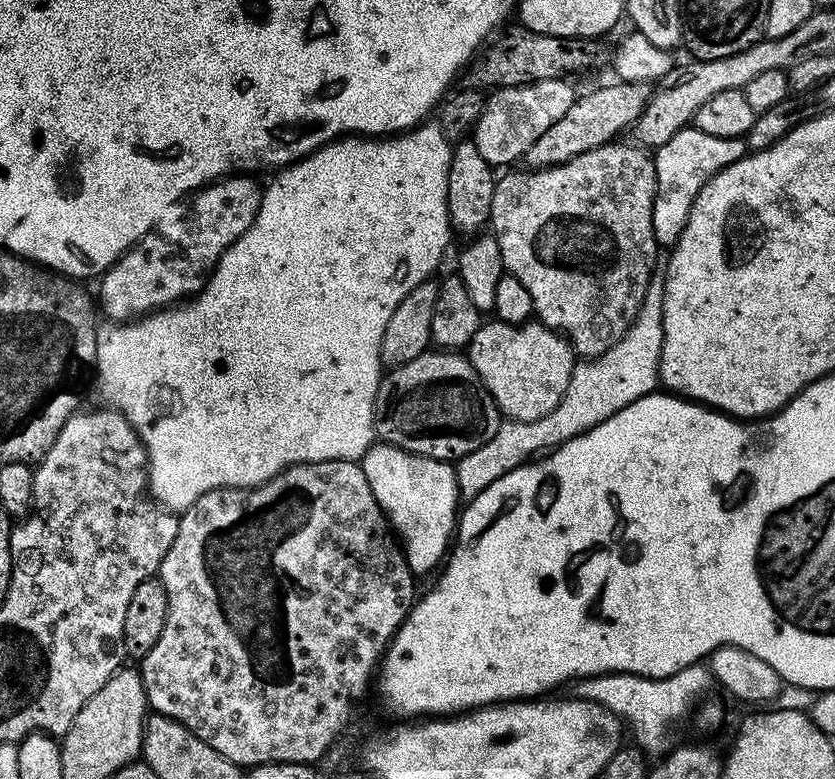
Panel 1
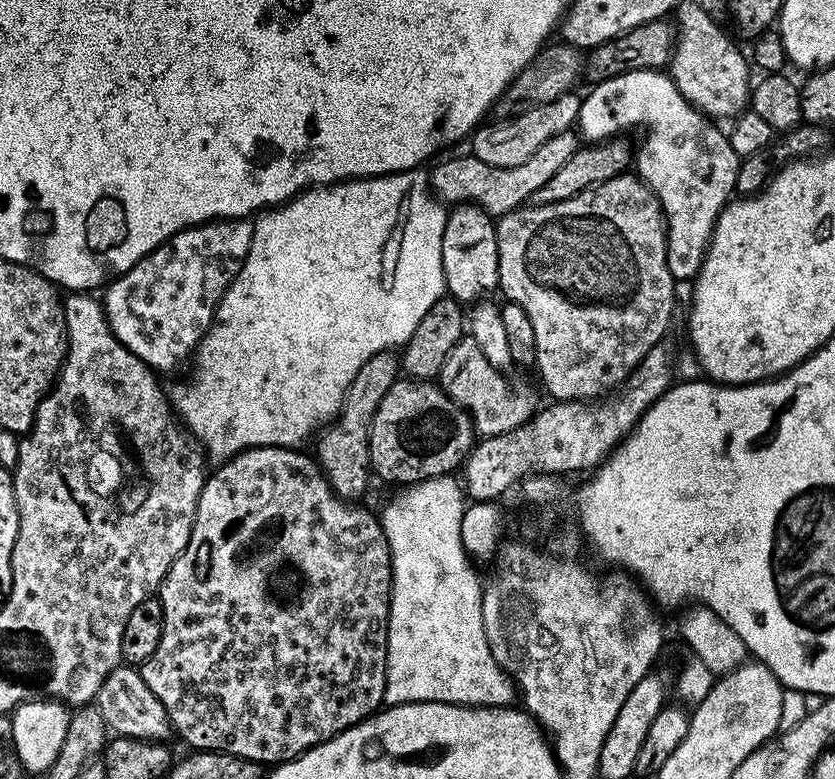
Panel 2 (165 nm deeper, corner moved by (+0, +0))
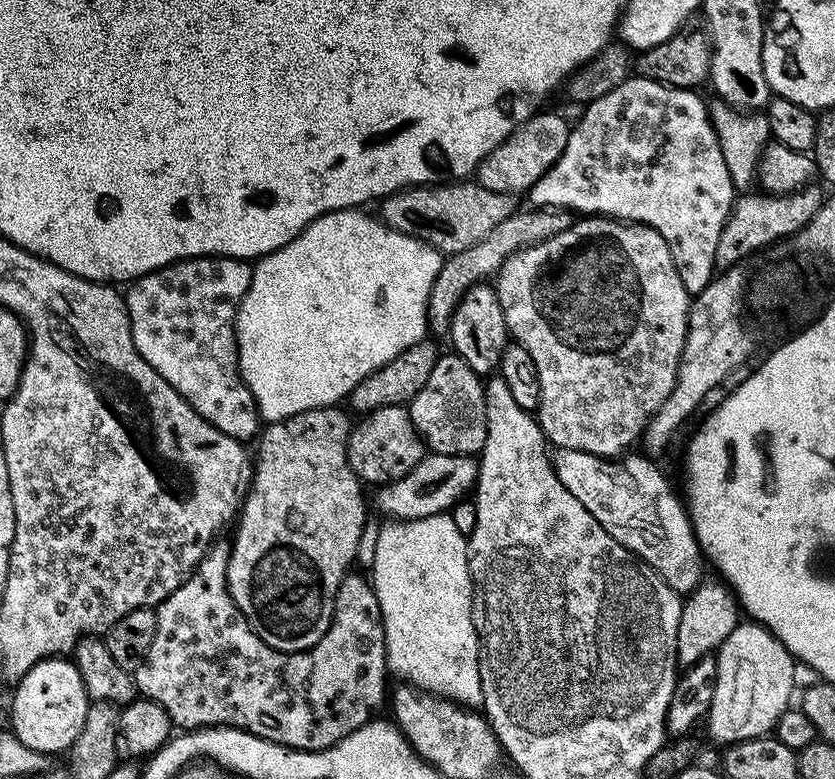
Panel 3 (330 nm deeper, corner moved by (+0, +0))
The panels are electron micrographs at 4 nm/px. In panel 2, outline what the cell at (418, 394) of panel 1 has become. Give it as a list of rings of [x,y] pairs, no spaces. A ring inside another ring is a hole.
[[[401,378],[394,382],[394,386],[390,386],[390,390],[386,390],[386,398],[378,402],[378,410],[370,426],[368,463],[371,471],[375,475],[377,472],[388,484],[396,484],[395,486],[421,484],[435,476],[455,473],[463,465],[464,459],[468,457],[477,440],[478,433],[476,427],[472,425],[472,417],[440,389],[439,383]]]

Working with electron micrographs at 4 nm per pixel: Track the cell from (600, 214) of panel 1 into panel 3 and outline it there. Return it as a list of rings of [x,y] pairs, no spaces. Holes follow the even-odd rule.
[[[584,216],[577,220],[580,220],[577,224],[576,221],[569,223],[566,230],[543,240],[541,244],[530,244],[506,258],[494,277],[494,287],[498,302],[502,302],[502,314],[506,318],[509,337],[515,343],[526,346],[526,351],[530,353],[530,358],[534,358],[534,366],[538,369],[538,382],[542,386],[538,419],[545,441],[557,449],[569,448],[595,456],[620,458],[631,449],[628,447],[635,440],[637,443],[643,437],[650,418],[664,405],[666,398],[670,396],[670,390],[674,390],[682,346],[688,333],[690,293],[686,286],[682,286],[682,278],[678,278],[678,270],[674,266],[668,243],[653,228],[648,228],[645,224],[613,220],[611,216]]]

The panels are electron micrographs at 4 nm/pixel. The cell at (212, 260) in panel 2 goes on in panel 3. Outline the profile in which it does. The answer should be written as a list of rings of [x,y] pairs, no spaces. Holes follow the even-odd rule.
[[[195,256],[189,260],[179,260],[176,264],[167,264],[158,272],[148,272],[145,276],[137,276],[127,285],[128,292],[126,291],[124,296],[124,304],[128,307],[130,318],[130,330],[134,334],[134,346],[138,346],[138,354],[142,354],[142,358],[146,358],[146,362],[150,362],[150,366],[154,366],[154,370],[158,370],[158,374],[162,374],[162,378],[166,378],[166,382],[170,382],[170,386],[174,386],[174,390],[178,390],[178,394],[186,398],[190,407],[198,414],[202,414],[202,418],[206,418],[218,430],[222,430],[222,434],[230,434],[230,438],[241,442],[248,442],[248,439],[252,435],[253,439],[258,432],[258,427],[256,428],[258,405],[240,376],[240,359],[236,349],[236,311],[246,290],[250,290],[252,269],[253,265],[247,260],[235,260],[225,256]]]

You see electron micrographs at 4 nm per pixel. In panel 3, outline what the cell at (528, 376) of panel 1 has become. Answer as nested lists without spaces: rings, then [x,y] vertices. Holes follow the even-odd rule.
[[[455,354],[441,355],[426,386],[407,405],[420,439],[429,453],[476,456],[486,442],[485,381]]]

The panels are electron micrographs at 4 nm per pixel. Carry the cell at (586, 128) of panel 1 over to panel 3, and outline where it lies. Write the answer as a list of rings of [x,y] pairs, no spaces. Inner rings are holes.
[[[465,178],[459,182],[430,184],[419,188],[405,188],[402,192],[391,192],[379,201],[379,219],[388,227],[423,240],[442,254],[451,254],[466,250],[466,246],[474,246],[498,222],[510,218],[510,214],[518,211],[517,197],[511,192],[495,192],[486,190],[486,186]]]

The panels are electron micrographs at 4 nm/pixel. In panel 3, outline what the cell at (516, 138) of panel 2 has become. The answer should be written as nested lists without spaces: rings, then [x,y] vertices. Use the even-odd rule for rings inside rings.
[[[541,110],[535,116],[520,125],[497,146],[474,173],[475,183],[486,186],[486,190],[495,192],[527,193],[528,189],[558,162],[562,150],[566,150],[566,142],[570,131],[569,121],[564,121],[556,112]]]

